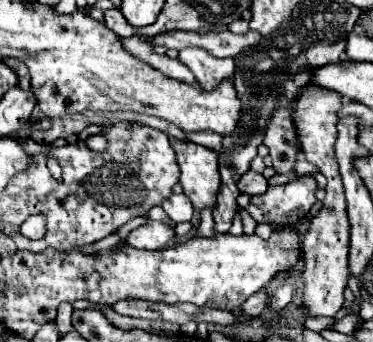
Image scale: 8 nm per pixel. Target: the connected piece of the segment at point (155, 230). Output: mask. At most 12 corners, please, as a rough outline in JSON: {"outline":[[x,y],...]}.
{"outline":[[146,221],[126,241],[134,249],[160,251],[176,233],[160,221]]}

